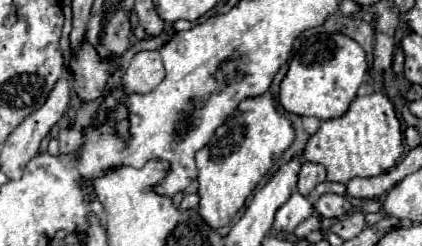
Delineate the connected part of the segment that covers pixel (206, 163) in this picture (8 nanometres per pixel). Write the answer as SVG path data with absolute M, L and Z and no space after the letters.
M270 92L242 100L234 114L228 116L228 120L216 128L208 146L196 152L200 182L200 216L204 216L204 220L208 220L212 228L228 224L244 206L246 198L252 194L262 176L292 144L294 134L296 132L292 122L278 112Z

